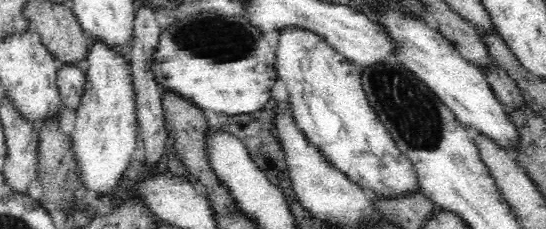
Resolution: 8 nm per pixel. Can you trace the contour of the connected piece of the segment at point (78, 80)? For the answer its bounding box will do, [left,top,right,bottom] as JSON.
[56,63,85,110]

